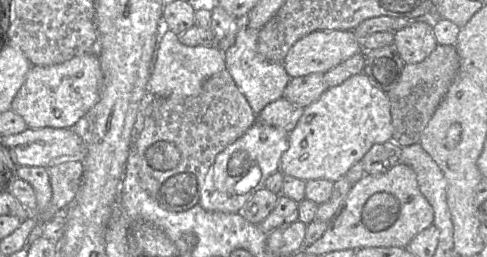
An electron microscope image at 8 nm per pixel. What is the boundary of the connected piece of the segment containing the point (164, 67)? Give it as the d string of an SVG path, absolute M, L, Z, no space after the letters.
M167 30L158 48L157 60L148 82L148 92L161 98L197 96L208 78L226 68L224 53L215 47L185 46L179 41L178 35Z

